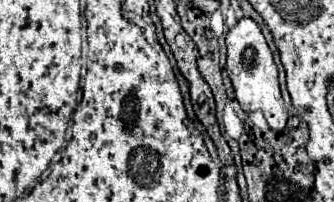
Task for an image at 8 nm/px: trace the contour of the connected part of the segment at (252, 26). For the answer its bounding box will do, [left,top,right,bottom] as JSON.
[226,18,288,130]

